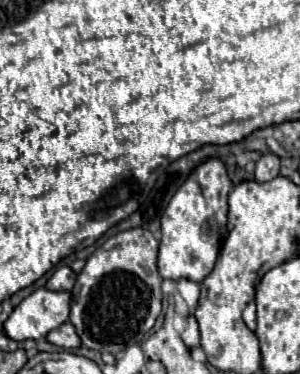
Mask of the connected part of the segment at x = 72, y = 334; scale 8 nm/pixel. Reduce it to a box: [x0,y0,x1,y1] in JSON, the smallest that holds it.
[46,321,82,349]

